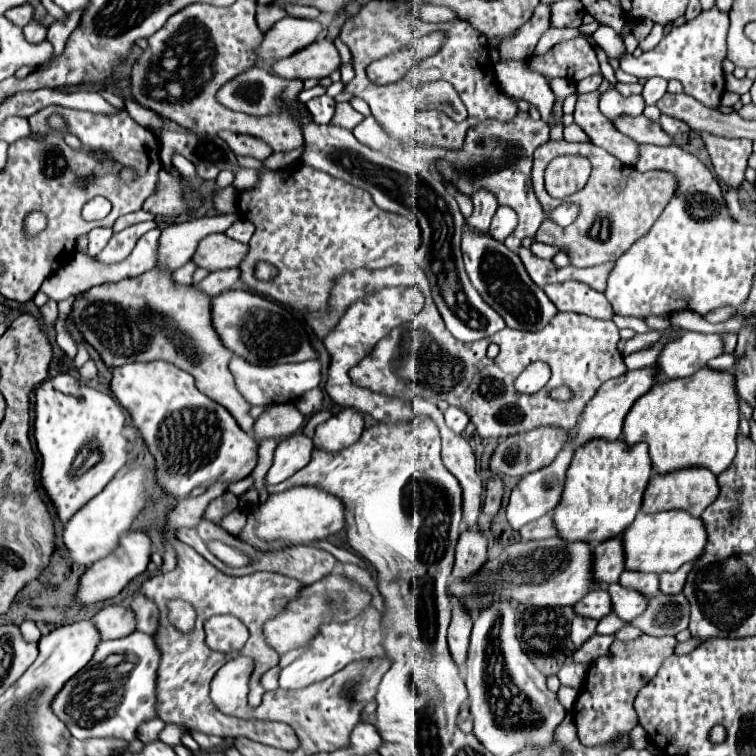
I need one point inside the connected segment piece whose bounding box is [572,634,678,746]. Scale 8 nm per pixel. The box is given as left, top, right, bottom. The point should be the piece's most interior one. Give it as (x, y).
(603, 711)

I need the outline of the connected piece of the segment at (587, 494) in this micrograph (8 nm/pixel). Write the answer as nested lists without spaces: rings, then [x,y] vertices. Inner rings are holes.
[[[590,440],[574,452],[574,458],[568,468],[568,478],[564,486],[564,498],[560,506],[554,510],[554,524],[562,538],[584,540],[584,542],[602,542],[612,536],[624,532],[636,518],[642,508],[642,496],[652,476],[652,462],[648,456],[646,444],[626,444],[624,440],[606,442],[606,440]]]

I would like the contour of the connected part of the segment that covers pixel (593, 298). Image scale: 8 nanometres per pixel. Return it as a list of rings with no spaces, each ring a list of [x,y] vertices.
[[[566,280],[560,284],[548,284],[542,290],[560,312],[574,310],[574,312],[588,314],[592,318],[602,318],[602,320],[612,318],[612,306],[608,306],[608,300],[604,298],[604,294],[598,290],[592,290],[584,282]]]

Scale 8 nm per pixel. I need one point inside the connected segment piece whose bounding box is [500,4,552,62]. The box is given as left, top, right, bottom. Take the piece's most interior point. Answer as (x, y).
(521, 47)

